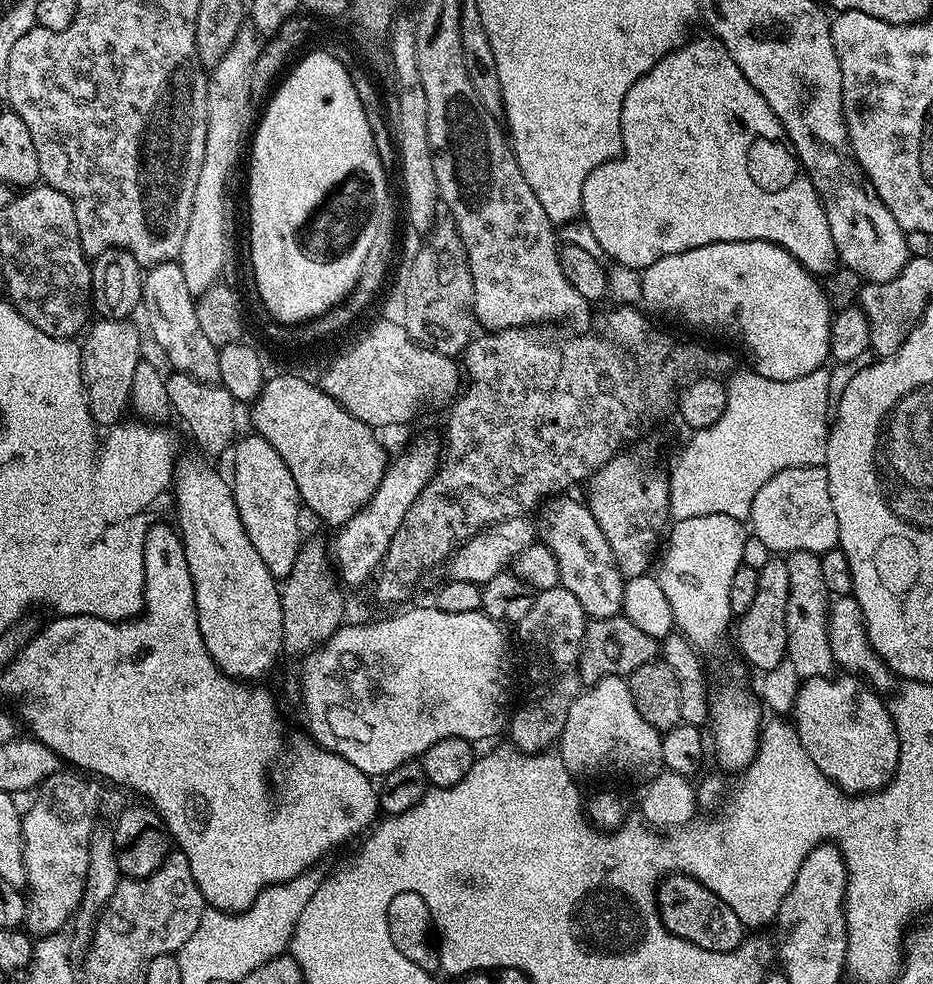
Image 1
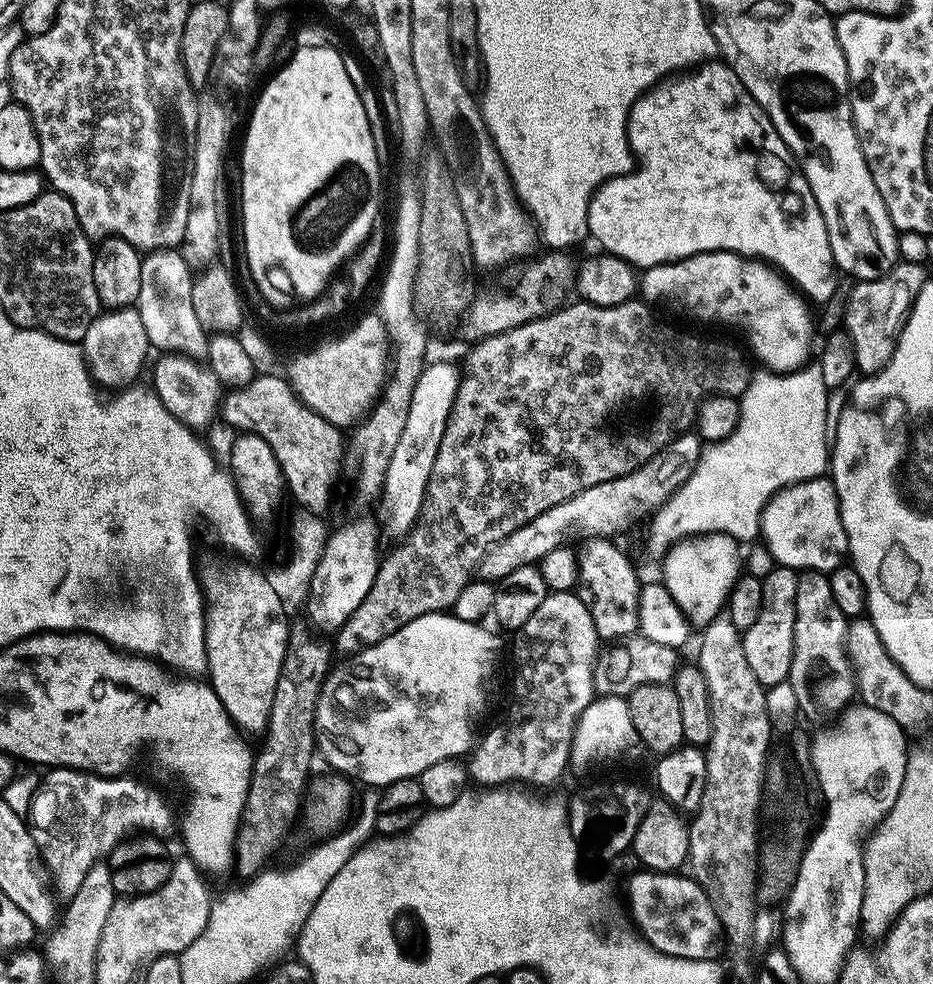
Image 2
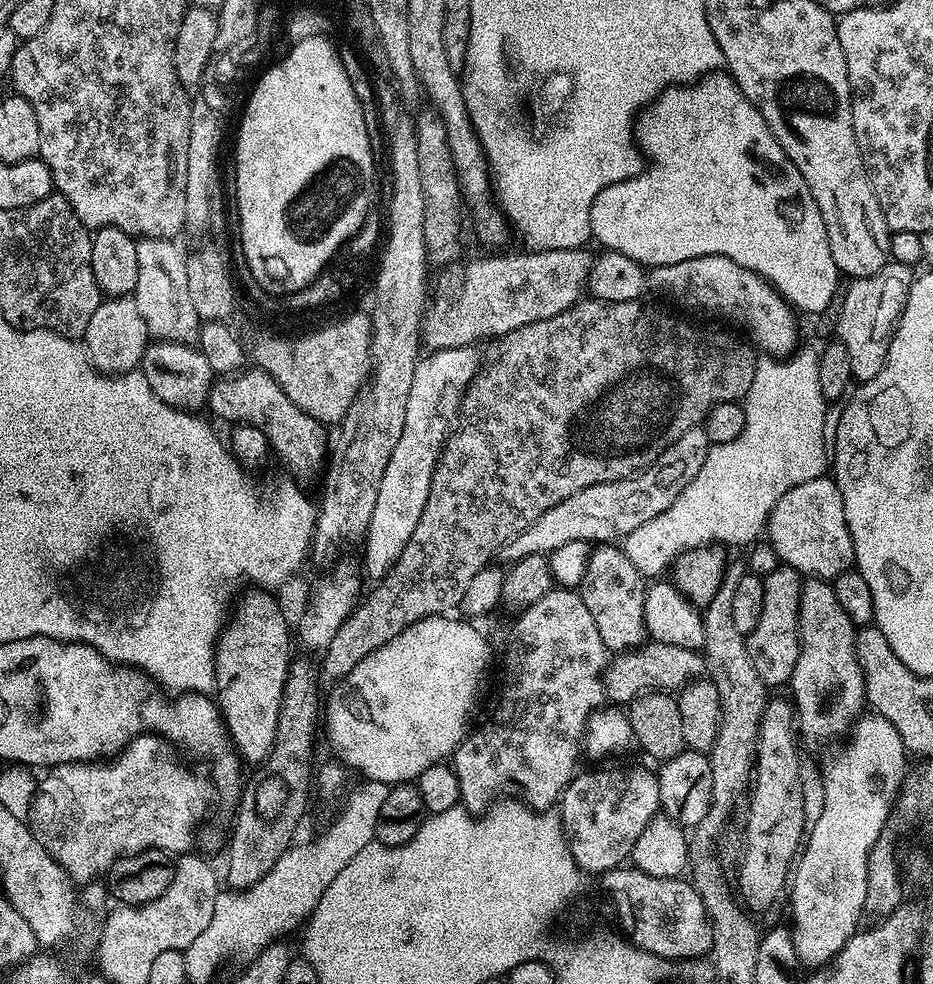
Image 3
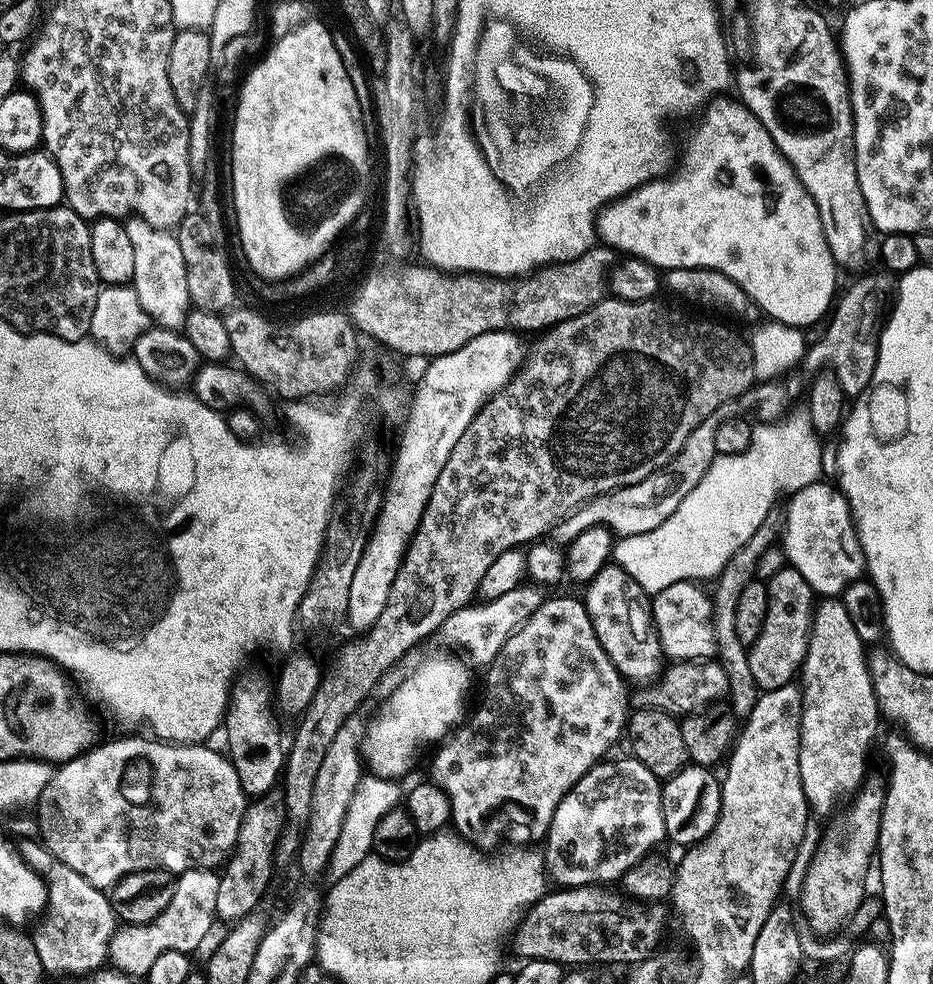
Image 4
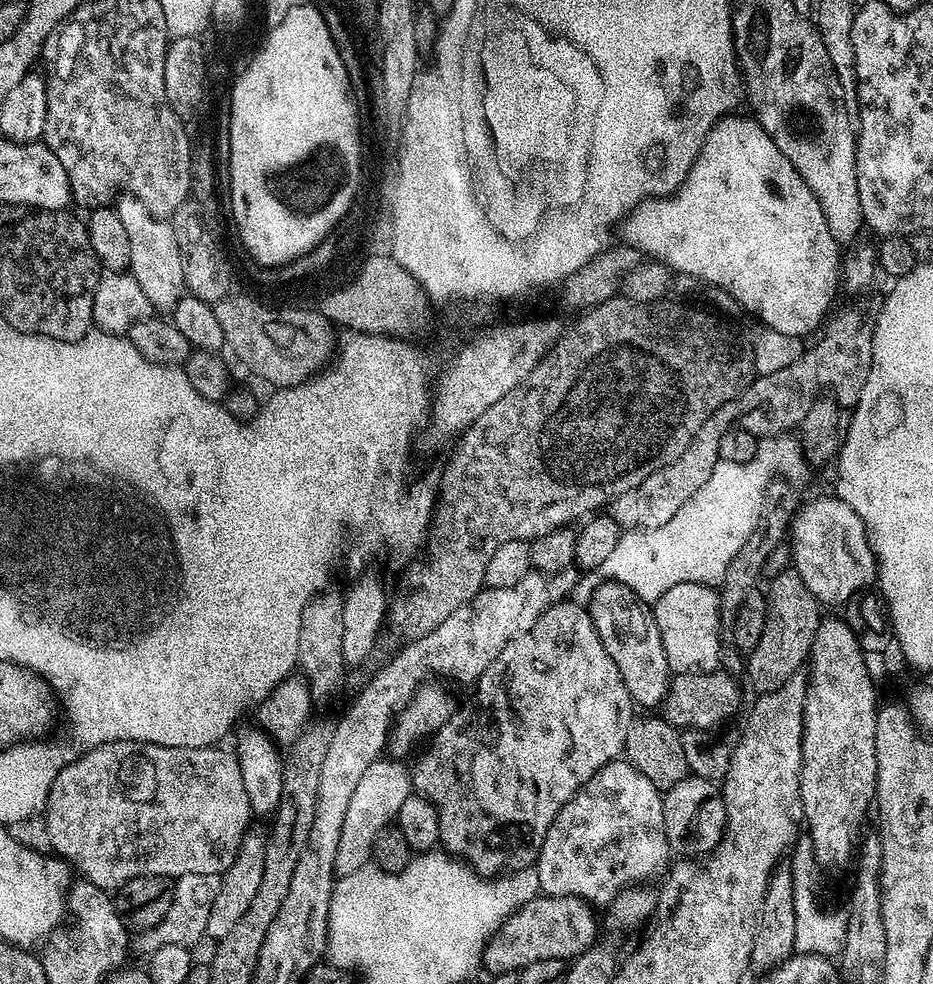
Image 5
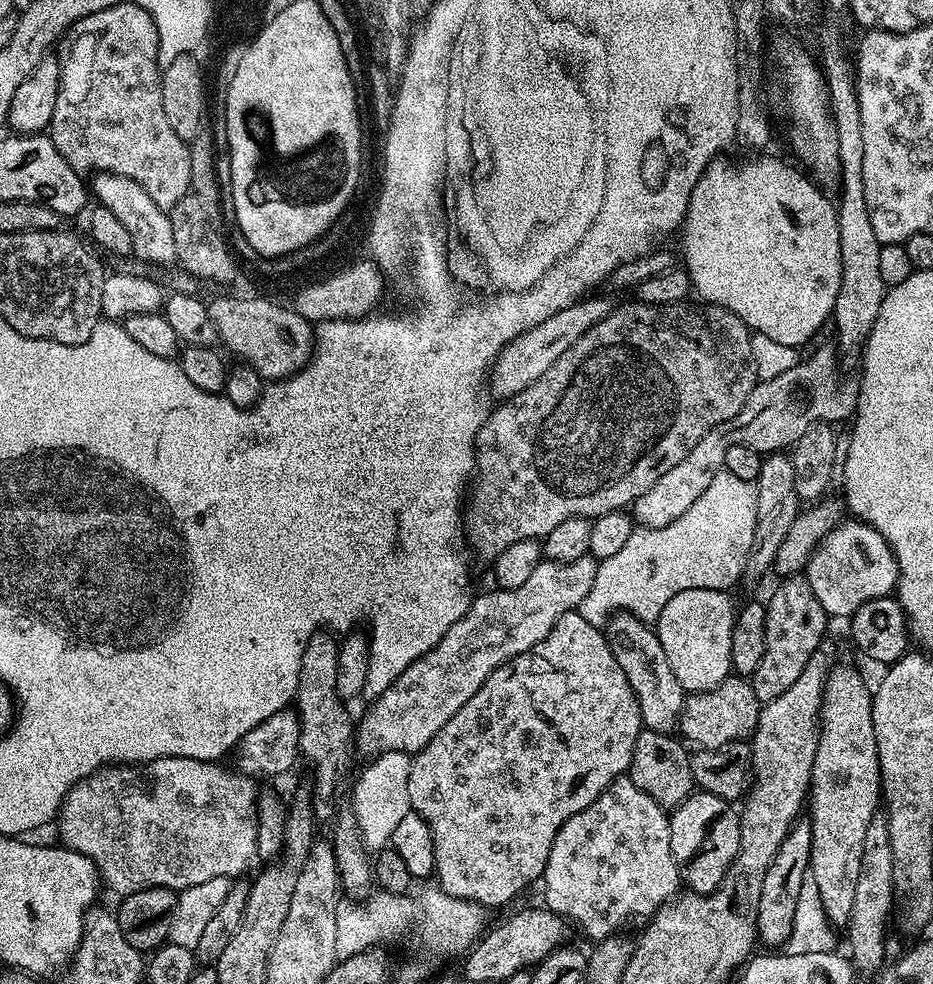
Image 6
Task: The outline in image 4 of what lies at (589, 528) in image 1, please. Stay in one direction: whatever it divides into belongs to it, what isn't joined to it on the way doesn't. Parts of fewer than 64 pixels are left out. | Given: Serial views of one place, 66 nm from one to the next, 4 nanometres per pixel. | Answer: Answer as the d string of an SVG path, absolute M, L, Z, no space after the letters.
M615 562L598 570L583 592L582 599L590 614L594 634L625 681L655 681L662 672L662 649L656 626L652 623L649 593L644 592L642 586L638 586L638 582L634 582L634 578L630 578L630 574Z

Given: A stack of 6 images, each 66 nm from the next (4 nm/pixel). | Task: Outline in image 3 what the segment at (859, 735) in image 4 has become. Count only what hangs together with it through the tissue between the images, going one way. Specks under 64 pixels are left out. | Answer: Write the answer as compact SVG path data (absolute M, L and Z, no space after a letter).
M819 578L805 579L800 599L800 649L790 689L799 735L812 744L843 737L865 711L863 670L856 657L856 635L857 629L838 603L838 594L834 594L831 583Z

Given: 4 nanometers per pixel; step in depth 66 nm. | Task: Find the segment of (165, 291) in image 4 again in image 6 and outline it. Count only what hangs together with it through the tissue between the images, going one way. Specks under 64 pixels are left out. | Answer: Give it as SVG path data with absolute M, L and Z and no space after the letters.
M97 172L90 180L91 193L98 199L99 207L110 210L110 214L117 216L122 221L122 226L130 233L132 243L132 256L143 260L149 265L176 264L176 247L174 246L174 226L171 215L138 186L130 178L122 178L113 172Z

